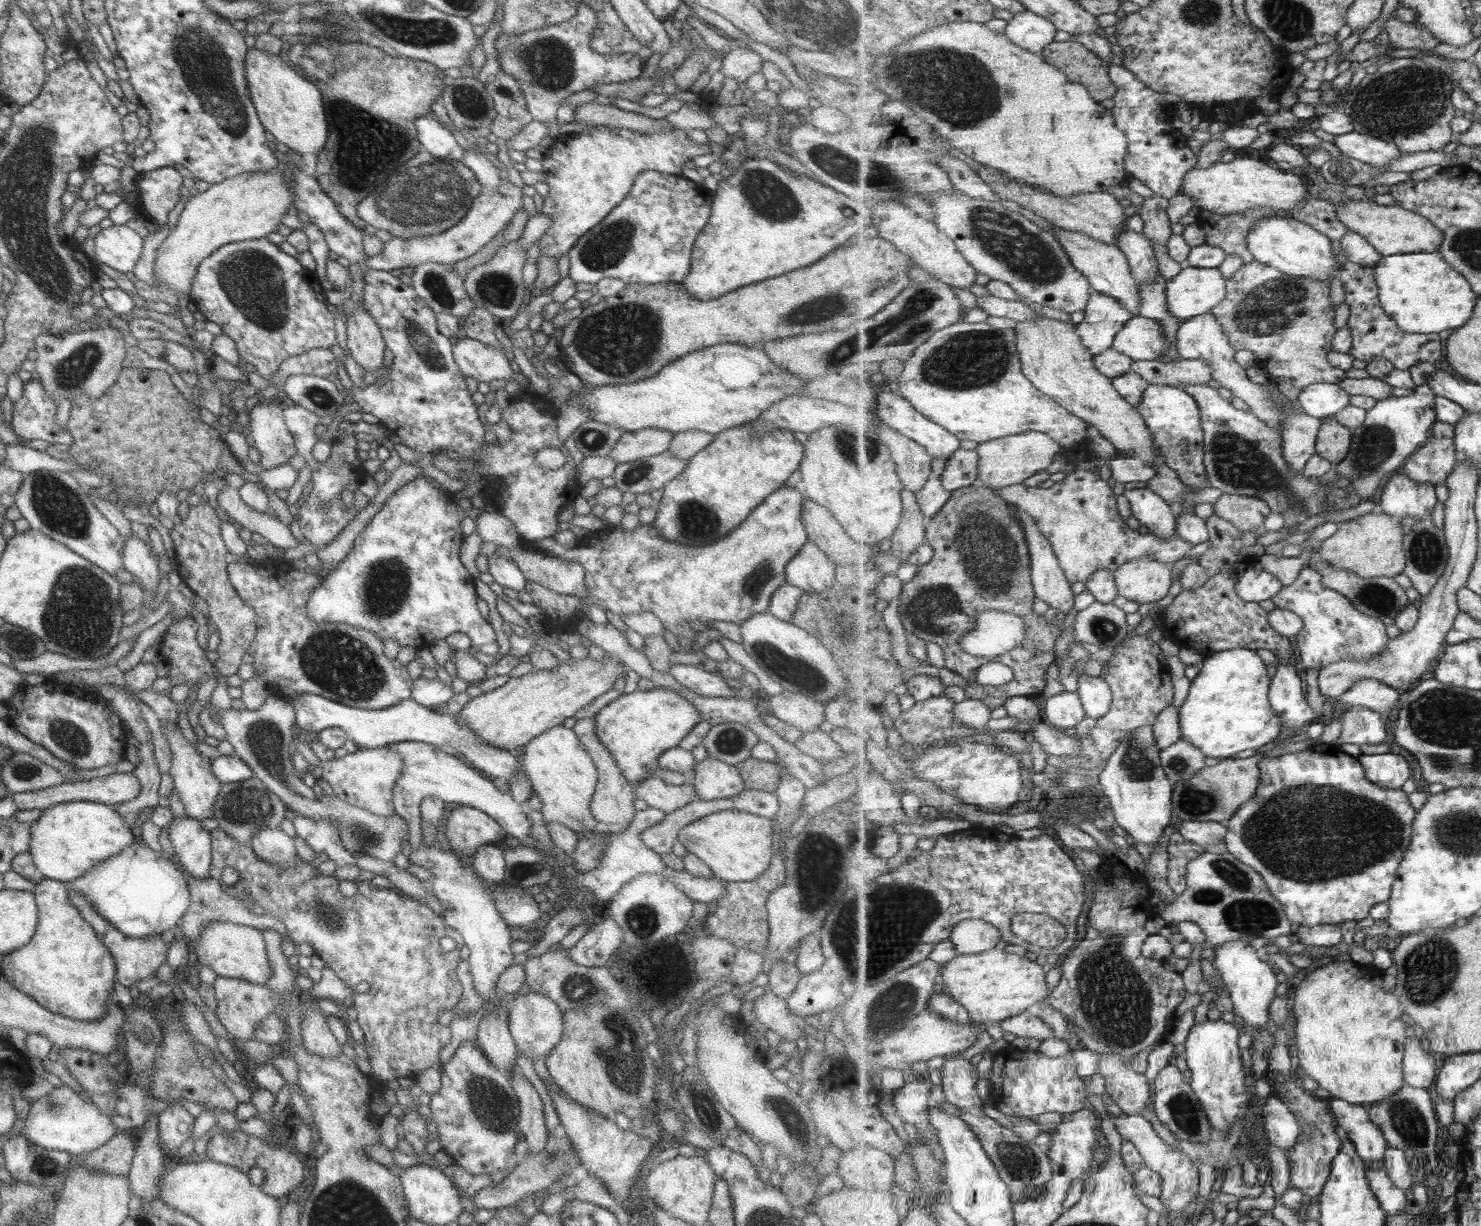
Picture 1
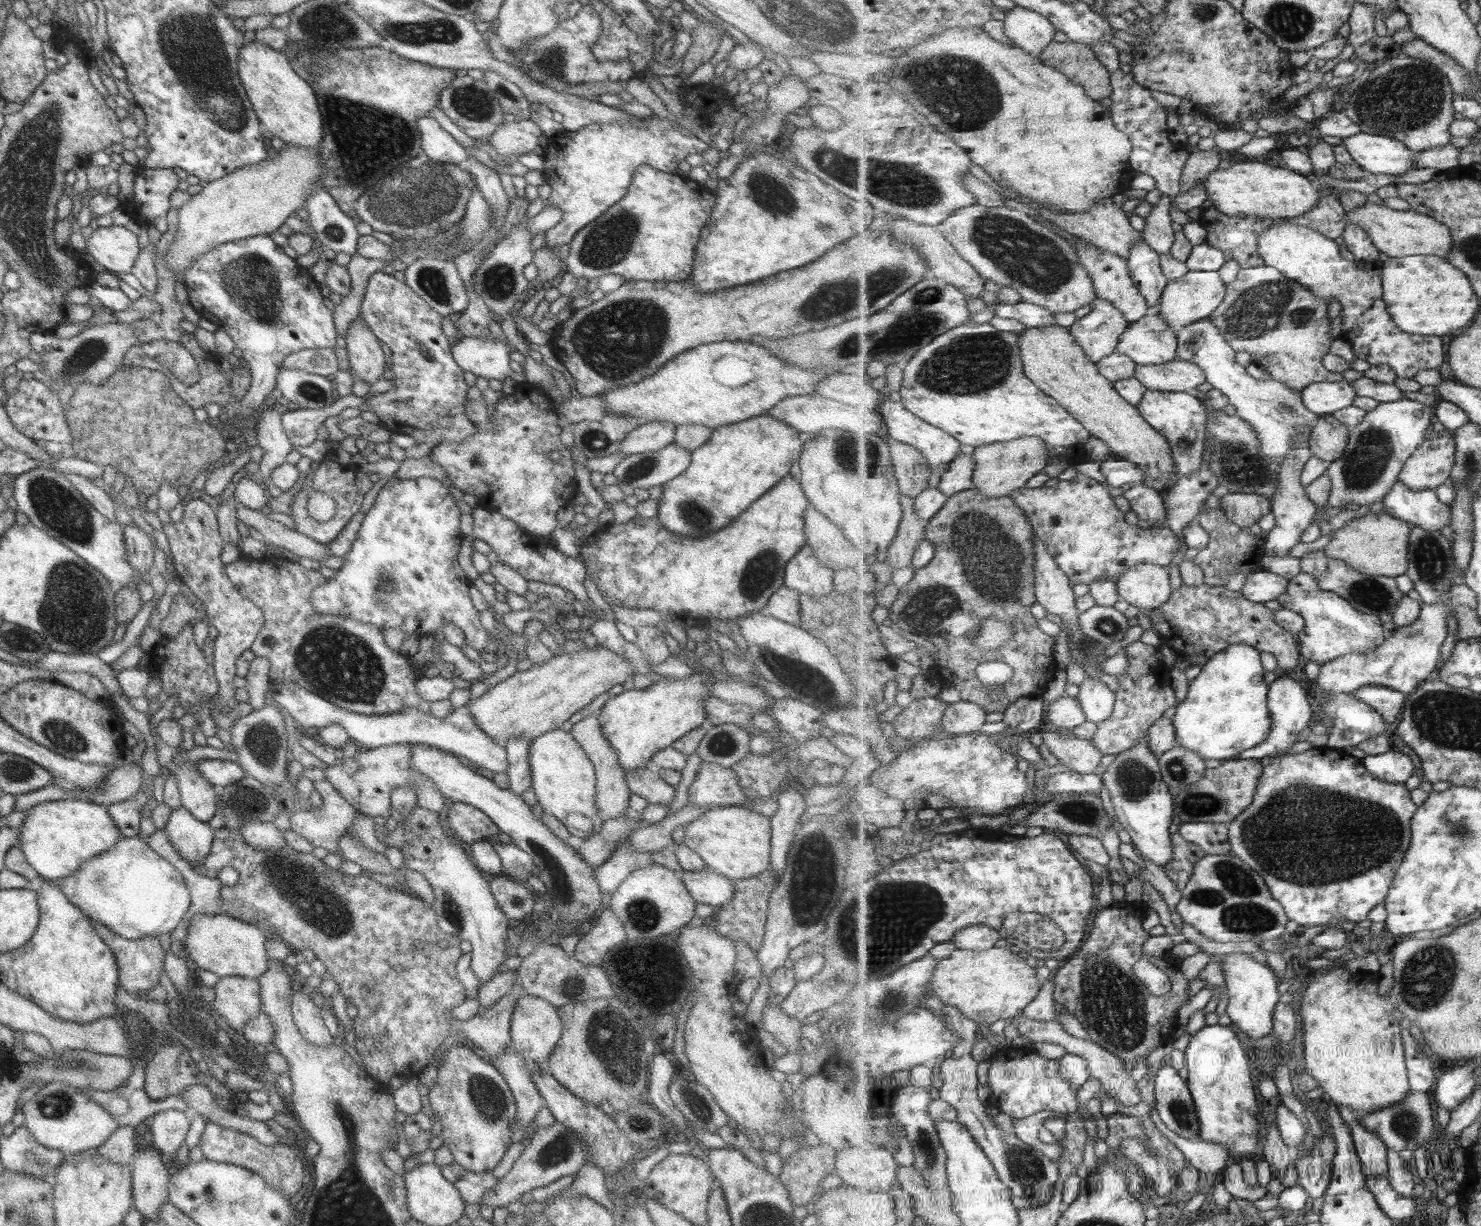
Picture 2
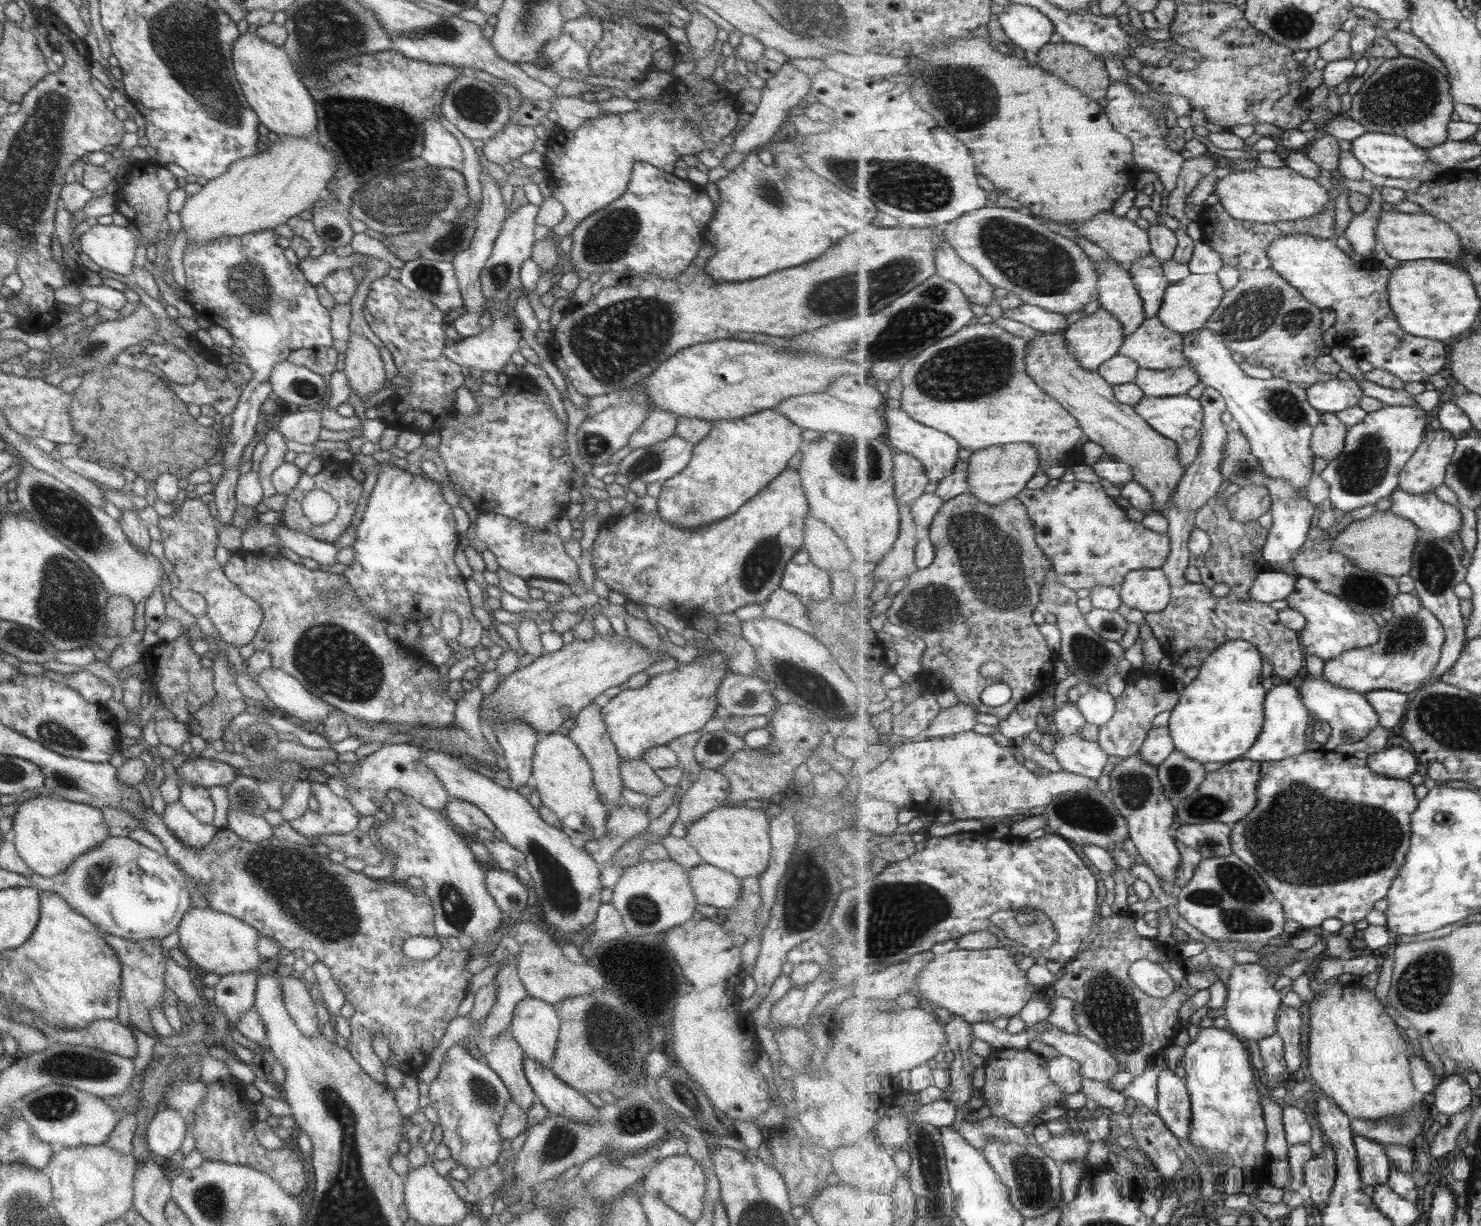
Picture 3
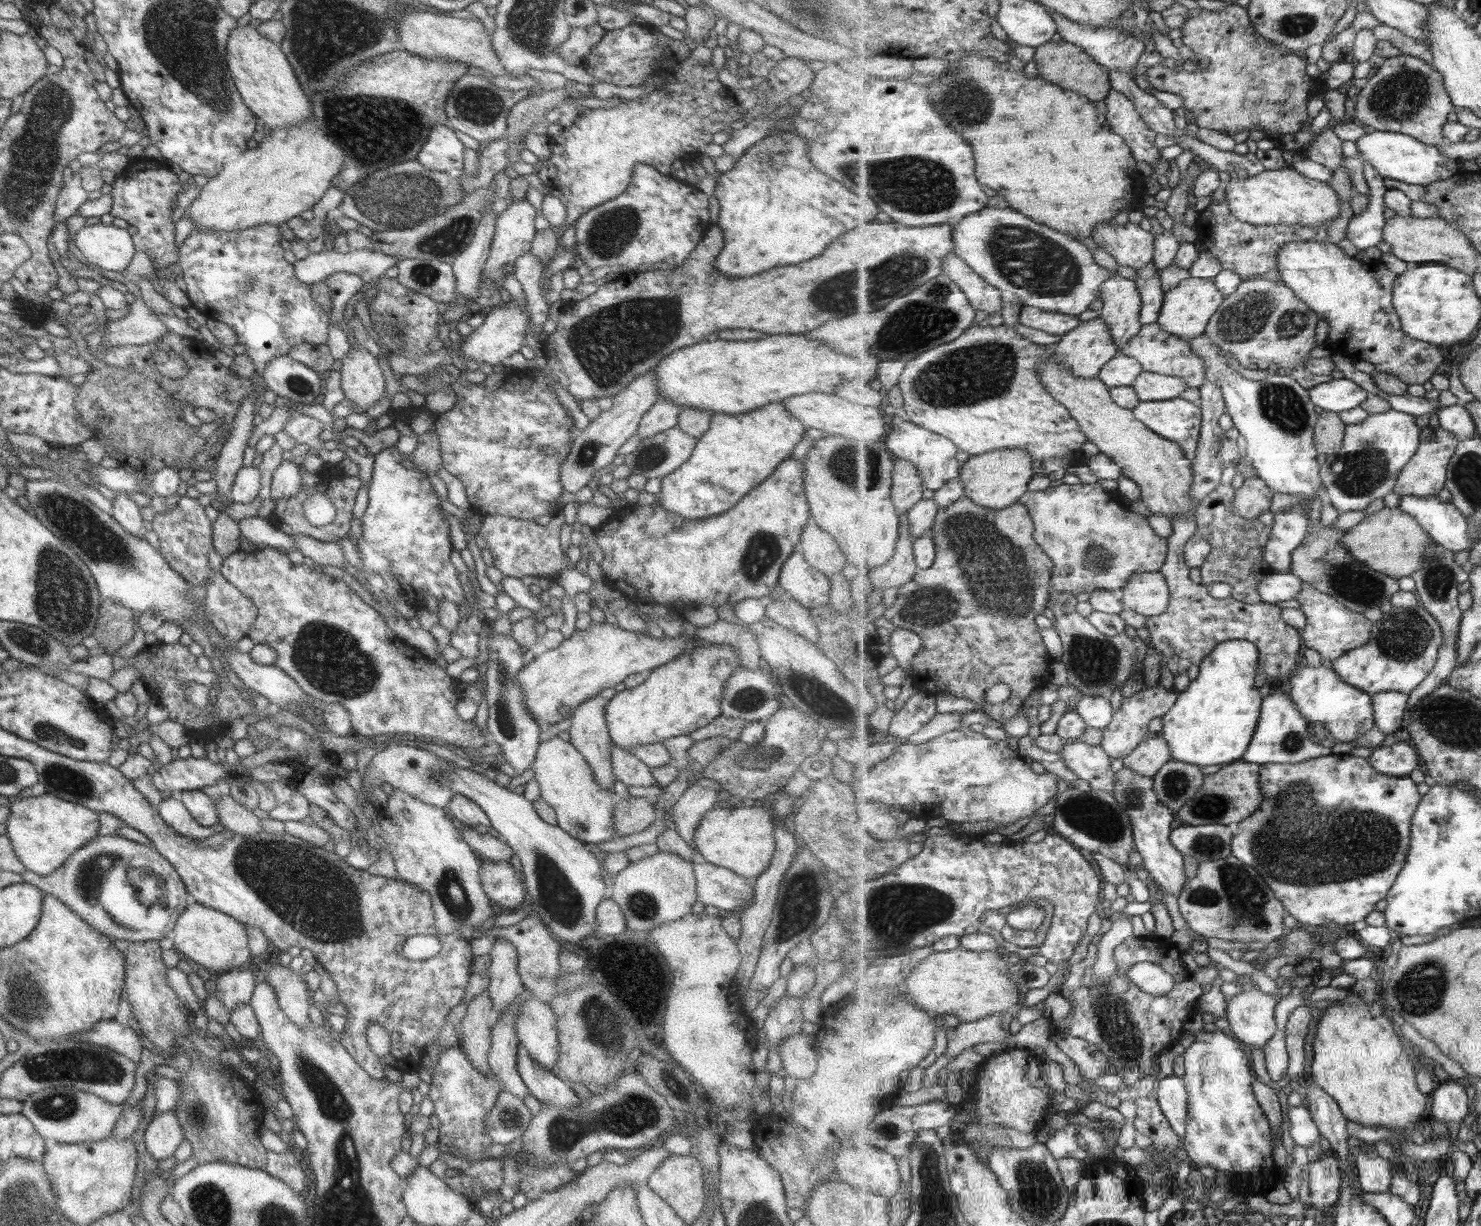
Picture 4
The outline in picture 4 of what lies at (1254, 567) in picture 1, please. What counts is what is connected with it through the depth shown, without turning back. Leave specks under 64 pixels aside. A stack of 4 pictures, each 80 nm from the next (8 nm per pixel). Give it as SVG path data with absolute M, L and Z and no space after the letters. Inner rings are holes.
M1271 573L1259 583L1258 591L1263 602L1277 605L1277 602L1293 600L1301 592L1304 580L1287 573Z

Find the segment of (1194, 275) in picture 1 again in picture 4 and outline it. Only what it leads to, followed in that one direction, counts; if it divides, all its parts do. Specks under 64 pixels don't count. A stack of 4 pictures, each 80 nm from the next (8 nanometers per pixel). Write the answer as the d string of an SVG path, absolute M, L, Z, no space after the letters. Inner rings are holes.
M1189 277L1165 293L1158 323L1167 332L1190 342L1206 332L1209 321L1217 314L1224 299L1225 296L1215 279Z

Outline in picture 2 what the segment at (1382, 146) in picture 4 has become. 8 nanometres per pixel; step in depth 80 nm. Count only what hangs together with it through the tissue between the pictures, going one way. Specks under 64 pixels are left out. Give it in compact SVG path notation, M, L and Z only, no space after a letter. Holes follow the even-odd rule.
M1361 131L1344 141L1344 147L1355 161L1372 173L1403 176L1417 167L1415 151L1407 149L1405 143L1377 134Z

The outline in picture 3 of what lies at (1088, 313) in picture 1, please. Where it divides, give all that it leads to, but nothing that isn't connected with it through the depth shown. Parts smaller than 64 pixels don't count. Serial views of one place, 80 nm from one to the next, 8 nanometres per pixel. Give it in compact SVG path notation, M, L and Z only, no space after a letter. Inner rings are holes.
M1103 306L1094 313L1075 321L1063 333L1068 340L1068 349L1076 354L1084 369L1094 371L1097 371L1103 362L1120 353L1125 337L1123 323L1115 316L1115 313Z

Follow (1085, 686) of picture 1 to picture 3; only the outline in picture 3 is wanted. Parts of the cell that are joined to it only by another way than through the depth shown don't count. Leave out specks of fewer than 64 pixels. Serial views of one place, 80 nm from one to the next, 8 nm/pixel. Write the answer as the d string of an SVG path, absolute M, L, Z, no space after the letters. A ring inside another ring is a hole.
M1089 688L1076 702L1088 723L1102 727L1113 718L1116 711L1116 698L1099 688Z

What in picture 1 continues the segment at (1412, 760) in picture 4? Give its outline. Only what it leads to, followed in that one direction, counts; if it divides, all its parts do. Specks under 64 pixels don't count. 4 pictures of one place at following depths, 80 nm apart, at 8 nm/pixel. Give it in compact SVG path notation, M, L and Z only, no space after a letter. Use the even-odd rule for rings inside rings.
M1363 754L1358 760L1366 769L1366 777L1387 790L1399 790L1412 778L1411 765L1399 754Z

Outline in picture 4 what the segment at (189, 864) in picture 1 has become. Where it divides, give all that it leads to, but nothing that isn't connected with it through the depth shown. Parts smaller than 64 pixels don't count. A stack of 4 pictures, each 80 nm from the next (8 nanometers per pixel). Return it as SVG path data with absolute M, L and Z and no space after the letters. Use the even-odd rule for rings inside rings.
M173 795L168 799L163 798L157 805L156 811L167 826L185 838L203 840L209 838L214 832L219 832L219 828L215 828L213 825L204 827L195 822L195 819L191 818L191 815L179 802L178 795Z

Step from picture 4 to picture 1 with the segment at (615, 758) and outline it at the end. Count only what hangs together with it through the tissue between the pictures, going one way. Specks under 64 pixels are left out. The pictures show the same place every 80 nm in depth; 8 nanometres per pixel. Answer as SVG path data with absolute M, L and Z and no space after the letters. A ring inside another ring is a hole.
M656 775L644 778L633 788L635 798L642 800L647 807L660 810L664 815L698 799L692 784L671 785Z

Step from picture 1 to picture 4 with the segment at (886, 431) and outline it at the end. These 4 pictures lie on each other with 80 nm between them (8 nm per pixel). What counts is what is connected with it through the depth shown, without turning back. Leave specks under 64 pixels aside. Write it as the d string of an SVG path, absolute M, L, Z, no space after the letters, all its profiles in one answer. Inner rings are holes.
M896 457L892 476L892 498L902 515L907 513L923 498L924 480L917 465Z

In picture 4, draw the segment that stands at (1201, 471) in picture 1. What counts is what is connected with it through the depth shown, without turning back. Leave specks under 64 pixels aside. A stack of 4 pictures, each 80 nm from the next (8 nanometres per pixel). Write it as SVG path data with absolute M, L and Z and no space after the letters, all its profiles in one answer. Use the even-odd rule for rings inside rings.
M1180 397L1164 401L1141 401L1132 411L1151 430L1178 442L1186 457L1194 460L1202 432L1202 408L1197 401L1191 402Z

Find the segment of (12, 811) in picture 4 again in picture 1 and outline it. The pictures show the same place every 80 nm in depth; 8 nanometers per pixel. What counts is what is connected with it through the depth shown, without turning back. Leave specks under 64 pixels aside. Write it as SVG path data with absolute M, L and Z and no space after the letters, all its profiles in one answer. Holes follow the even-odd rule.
M80 800L45 808L30 825L27 853L31 855L32 865L45 879L66 884L83 876L92 866L121 852L133 841L131 829L112 806Z

